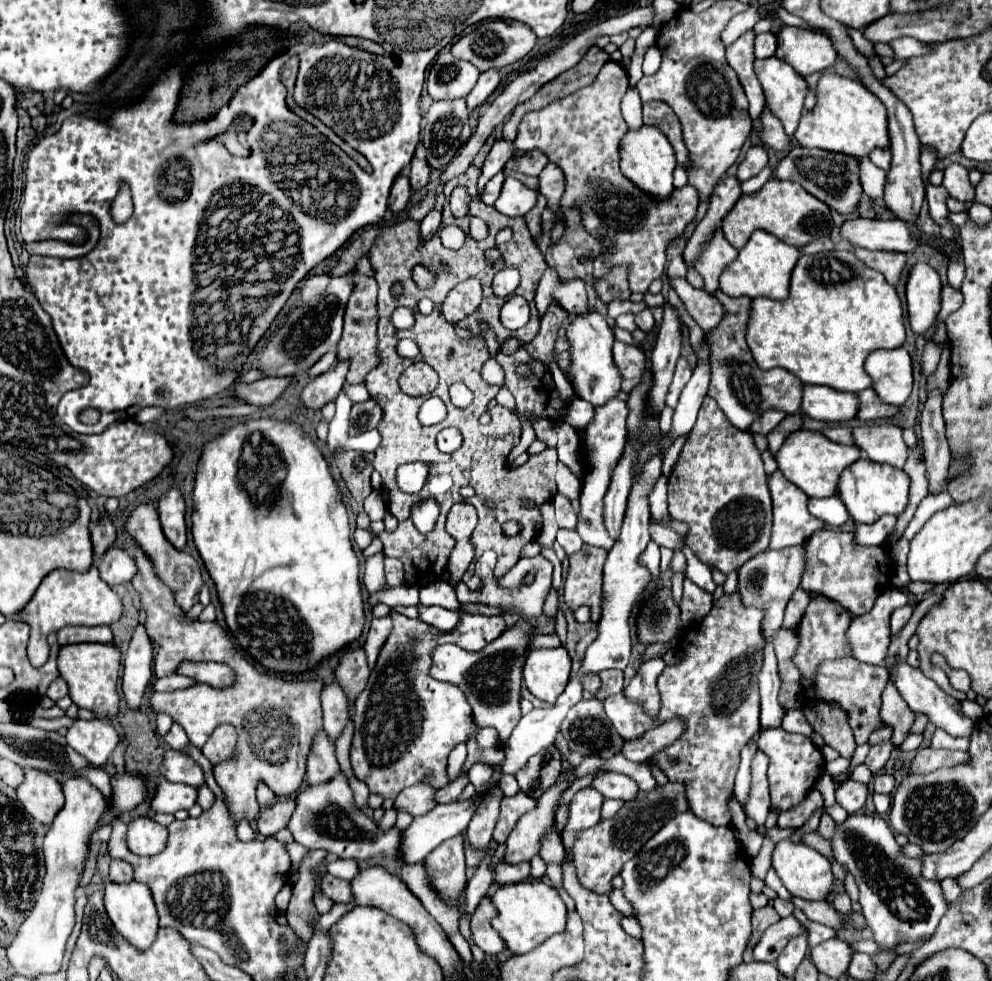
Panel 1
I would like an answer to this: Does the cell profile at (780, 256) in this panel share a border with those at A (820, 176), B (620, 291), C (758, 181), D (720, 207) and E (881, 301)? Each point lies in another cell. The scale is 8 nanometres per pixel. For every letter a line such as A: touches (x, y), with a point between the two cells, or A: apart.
A: apart
B: apart
C: apart
D: apart
E: touches (788, 286)

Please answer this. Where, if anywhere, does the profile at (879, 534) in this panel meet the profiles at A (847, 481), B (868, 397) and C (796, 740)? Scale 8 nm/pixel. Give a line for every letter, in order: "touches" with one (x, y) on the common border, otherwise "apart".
A: touches (877, 519)
B: apart
C: apart

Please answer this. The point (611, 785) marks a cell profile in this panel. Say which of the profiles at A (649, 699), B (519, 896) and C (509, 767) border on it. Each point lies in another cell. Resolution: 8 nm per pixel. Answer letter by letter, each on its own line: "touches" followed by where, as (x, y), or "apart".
A: apart
B: apart
C: apart

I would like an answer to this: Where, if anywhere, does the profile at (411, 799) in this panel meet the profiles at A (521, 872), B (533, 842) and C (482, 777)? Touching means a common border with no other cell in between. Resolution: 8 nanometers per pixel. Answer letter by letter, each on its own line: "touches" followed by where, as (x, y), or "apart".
A: apart
B: apart
C: apart

